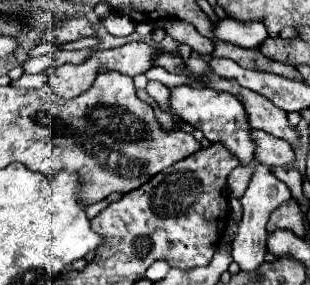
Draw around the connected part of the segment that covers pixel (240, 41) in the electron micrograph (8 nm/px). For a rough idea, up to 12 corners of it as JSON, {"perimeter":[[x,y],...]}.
{"perimeter":[[223,18],[215,36],[257,50],[269,36],[261,22]]}

